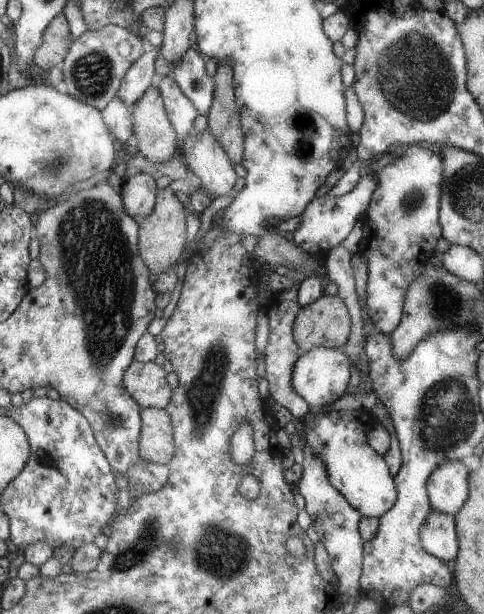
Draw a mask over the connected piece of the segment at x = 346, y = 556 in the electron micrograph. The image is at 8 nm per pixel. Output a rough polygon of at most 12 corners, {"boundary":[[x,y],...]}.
{"boundary":[[303,442],[297,489],[341,598],[359,596],[362,516]]}

